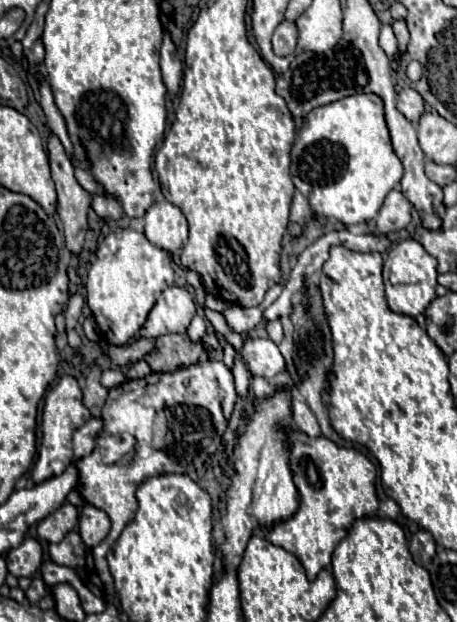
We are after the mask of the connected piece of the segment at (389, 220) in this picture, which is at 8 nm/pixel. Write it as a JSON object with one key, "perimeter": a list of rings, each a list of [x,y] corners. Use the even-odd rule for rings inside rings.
{"perimeter":[[[397,189],[389,191],[377,215],[377,233],[387,235],[391,231],[405,229],[411,223],[411,211],[413,211],[413,205],[401,191]]]}

